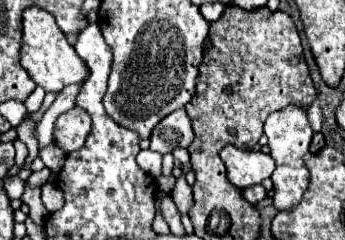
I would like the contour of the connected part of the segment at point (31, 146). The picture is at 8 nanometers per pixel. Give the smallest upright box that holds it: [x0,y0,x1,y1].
[18,122,38,170]

